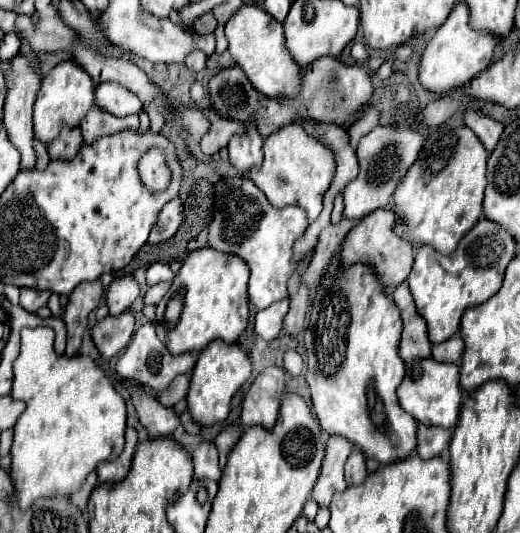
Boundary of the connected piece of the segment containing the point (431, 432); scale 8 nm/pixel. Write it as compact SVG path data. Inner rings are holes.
M420 423L417 430L417 454L421 458L439 456L445 450L445 446L447 446L449 436L451 436L451 430L433 428L433 426L428 427Z

